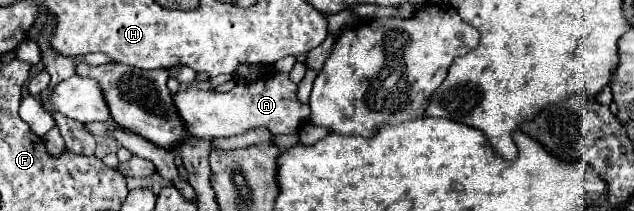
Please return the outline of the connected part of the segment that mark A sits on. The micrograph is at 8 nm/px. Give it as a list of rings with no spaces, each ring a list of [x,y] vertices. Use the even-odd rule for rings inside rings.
[[[268,74],[252,82],[238,82],[230,92],[188,88],[174,94],[174,100],[186,128],[196,138],[236,136],[254,128],[268,128],[272,134],[296,134],[310,118],[310,106],[298,100],[296,88],[288,74]]]

